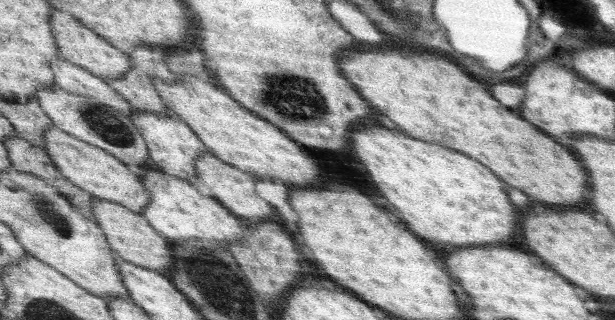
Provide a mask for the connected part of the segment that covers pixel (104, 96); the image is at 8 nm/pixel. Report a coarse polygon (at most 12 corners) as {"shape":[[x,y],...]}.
{"shape":[[57,59],[54,84],[131,118],[132,106],[105,80]]}

